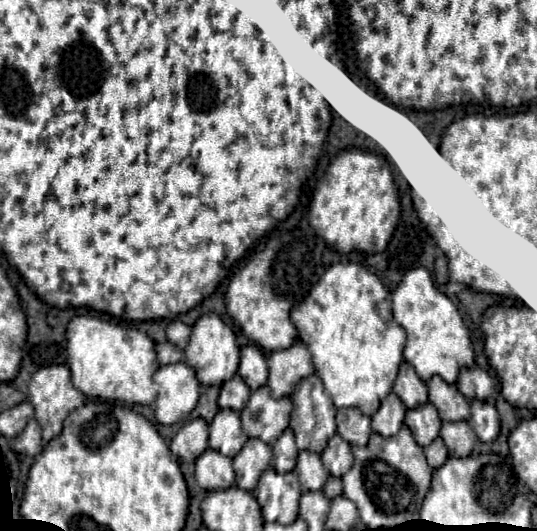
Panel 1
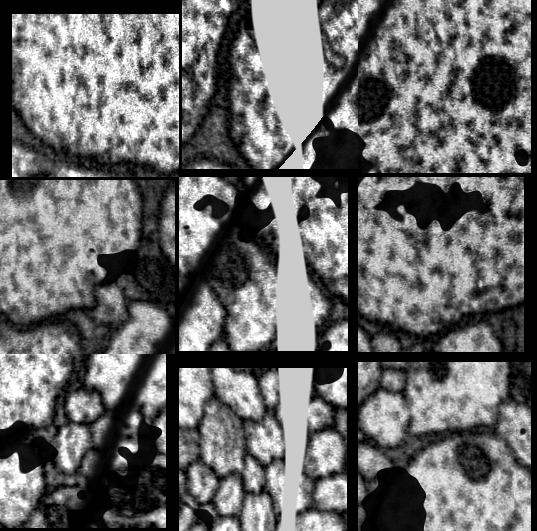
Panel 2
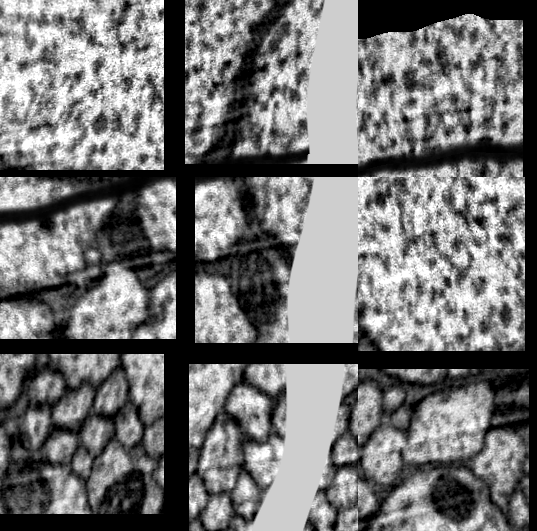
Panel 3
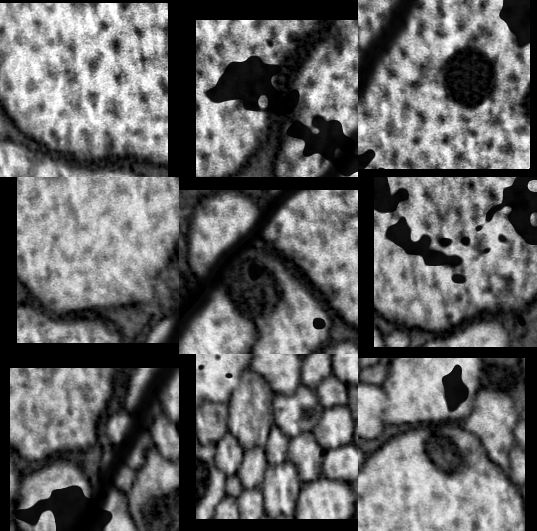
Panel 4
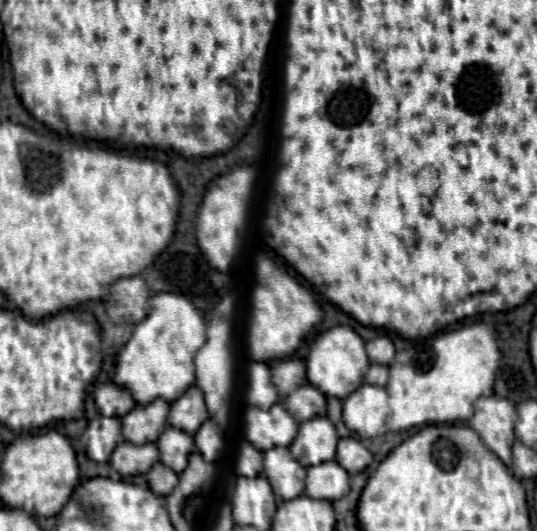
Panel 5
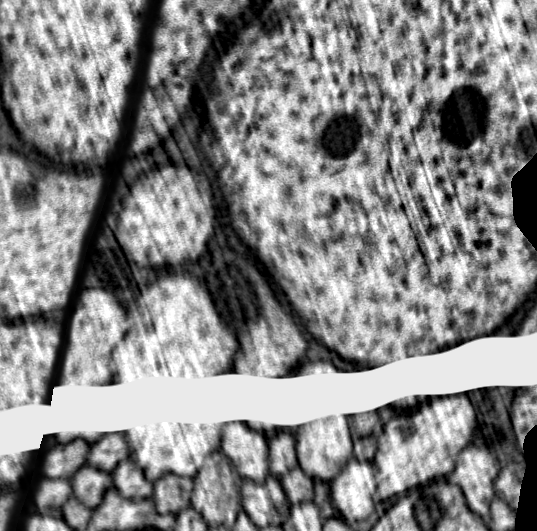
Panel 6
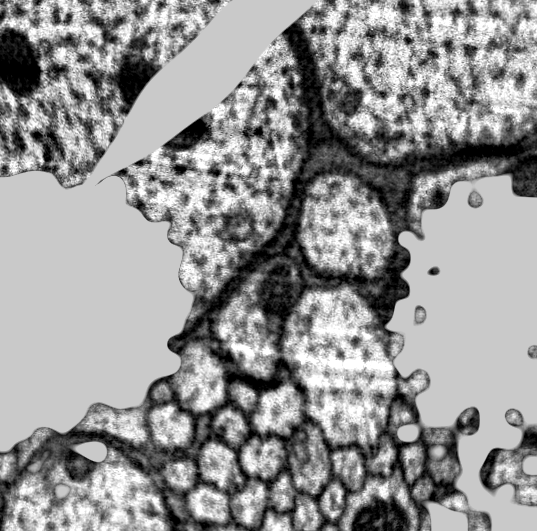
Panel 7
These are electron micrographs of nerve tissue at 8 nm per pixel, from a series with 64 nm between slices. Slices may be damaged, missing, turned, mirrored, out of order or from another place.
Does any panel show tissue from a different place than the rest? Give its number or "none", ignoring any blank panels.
none

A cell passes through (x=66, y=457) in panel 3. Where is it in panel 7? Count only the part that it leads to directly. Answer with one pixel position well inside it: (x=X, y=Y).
(x=444, y=468)

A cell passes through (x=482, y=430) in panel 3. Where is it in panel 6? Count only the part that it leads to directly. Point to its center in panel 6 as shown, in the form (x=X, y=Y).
(x=421, y=445)

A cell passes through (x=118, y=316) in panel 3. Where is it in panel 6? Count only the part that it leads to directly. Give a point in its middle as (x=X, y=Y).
(x=77, y=362)

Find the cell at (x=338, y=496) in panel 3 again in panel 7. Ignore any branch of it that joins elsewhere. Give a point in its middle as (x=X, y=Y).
(x=218, y=468)

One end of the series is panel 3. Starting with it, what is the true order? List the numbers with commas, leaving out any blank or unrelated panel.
3, 1, 4, 6, 2, 5, 7

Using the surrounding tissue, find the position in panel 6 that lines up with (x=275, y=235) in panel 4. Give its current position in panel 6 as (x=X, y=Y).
(x=256, y=243)

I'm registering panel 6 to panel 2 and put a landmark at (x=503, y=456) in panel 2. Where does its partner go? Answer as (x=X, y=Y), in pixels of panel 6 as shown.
(x=453, y=502)

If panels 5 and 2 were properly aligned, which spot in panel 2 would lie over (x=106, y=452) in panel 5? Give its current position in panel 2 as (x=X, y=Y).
(x=74, y=460)

